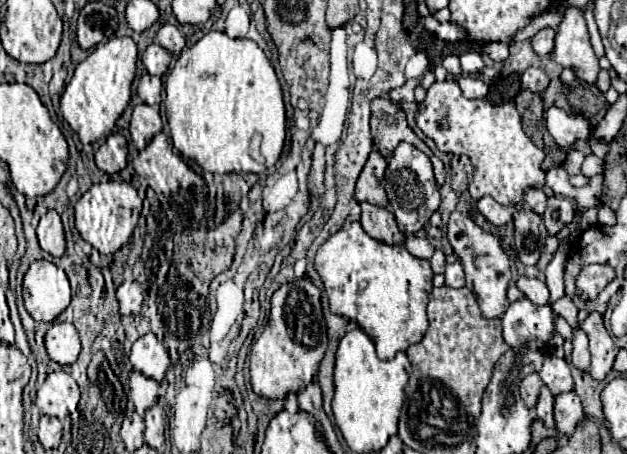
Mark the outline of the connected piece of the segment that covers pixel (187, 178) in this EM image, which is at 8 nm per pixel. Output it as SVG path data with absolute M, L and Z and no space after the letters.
M159 132L159 136L155 136L155 140L151 140L143 152L139 152L133 161L133 168L141 178L147 178L155 192L163 194L205 184L205 180L191 170L179 154L173 152L173 146L163 132Z

